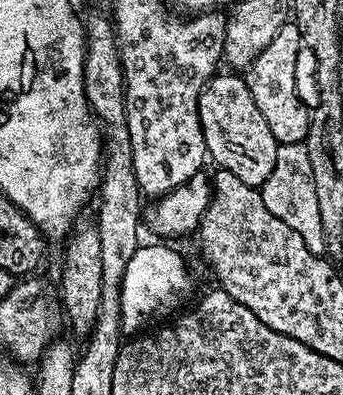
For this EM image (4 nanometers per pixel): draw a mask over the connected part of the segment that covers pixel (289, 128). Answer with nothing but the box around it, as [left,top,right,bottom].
[243,21,311,144]

